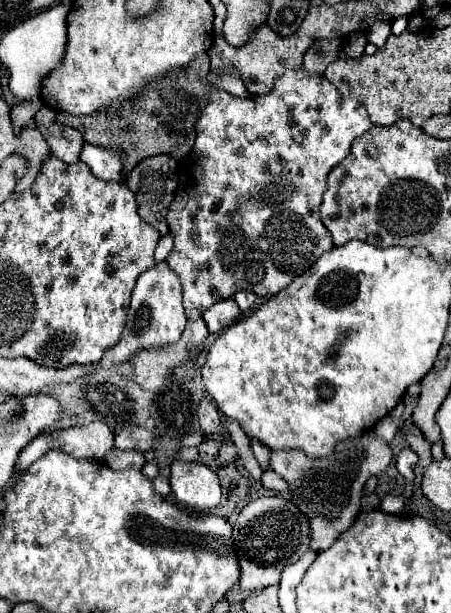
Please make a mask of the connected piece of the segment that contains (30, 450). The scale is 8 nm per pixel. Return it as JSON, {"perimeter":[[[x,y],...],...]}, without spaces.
{"perimeter":[[[93,421],[81,427],[67,427],[51,433],[41,433],[25,447],[25,451],[21,451],[17,459],[17,469],[25,471],[31,463],[41,459],[49,449],[59,449],[59,447],[73,457],[101,461],[103,455],[113,449],[113,435],[115,433],[101,421]]]}

